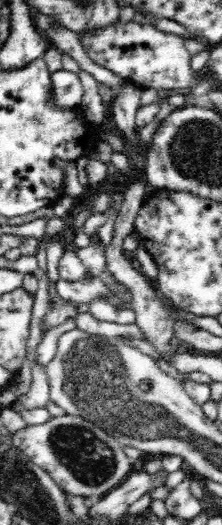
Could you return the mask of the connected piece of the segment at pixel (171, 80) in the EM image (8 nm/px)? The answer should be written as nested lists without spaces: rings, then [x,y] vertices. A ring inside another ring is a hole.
[[[141,17],[132,20],[115,20],[98,28],[85,26],[78,31],[80,44],[96,63],[103,65],[107,70],[113,71],[122,77],[129,78],[131,82],[142,89],[181,89],[190,86],[194,79],[191,68],[191,53],[183,46],[184,37],[177,34],[162,31],[155,26],[149,18]]]

